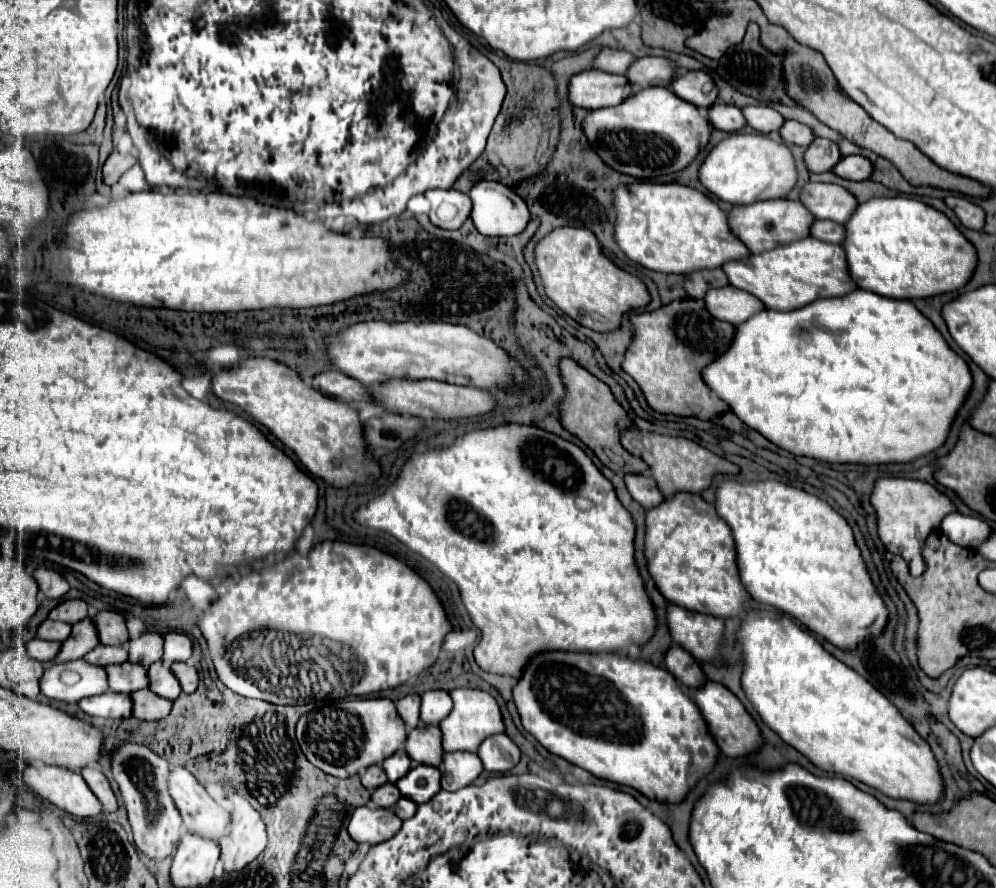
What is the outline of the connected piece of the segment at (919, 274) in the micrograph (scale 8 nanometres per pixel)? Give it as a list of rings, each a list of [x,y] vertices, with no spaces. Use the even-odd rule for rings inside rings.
[[[881,196],[859,202],[845,222],[843,250],[853,282],[887,298],[915,300],[953,292],[967,284],[975,270],[975,248],[951,220],[913,198]]]

